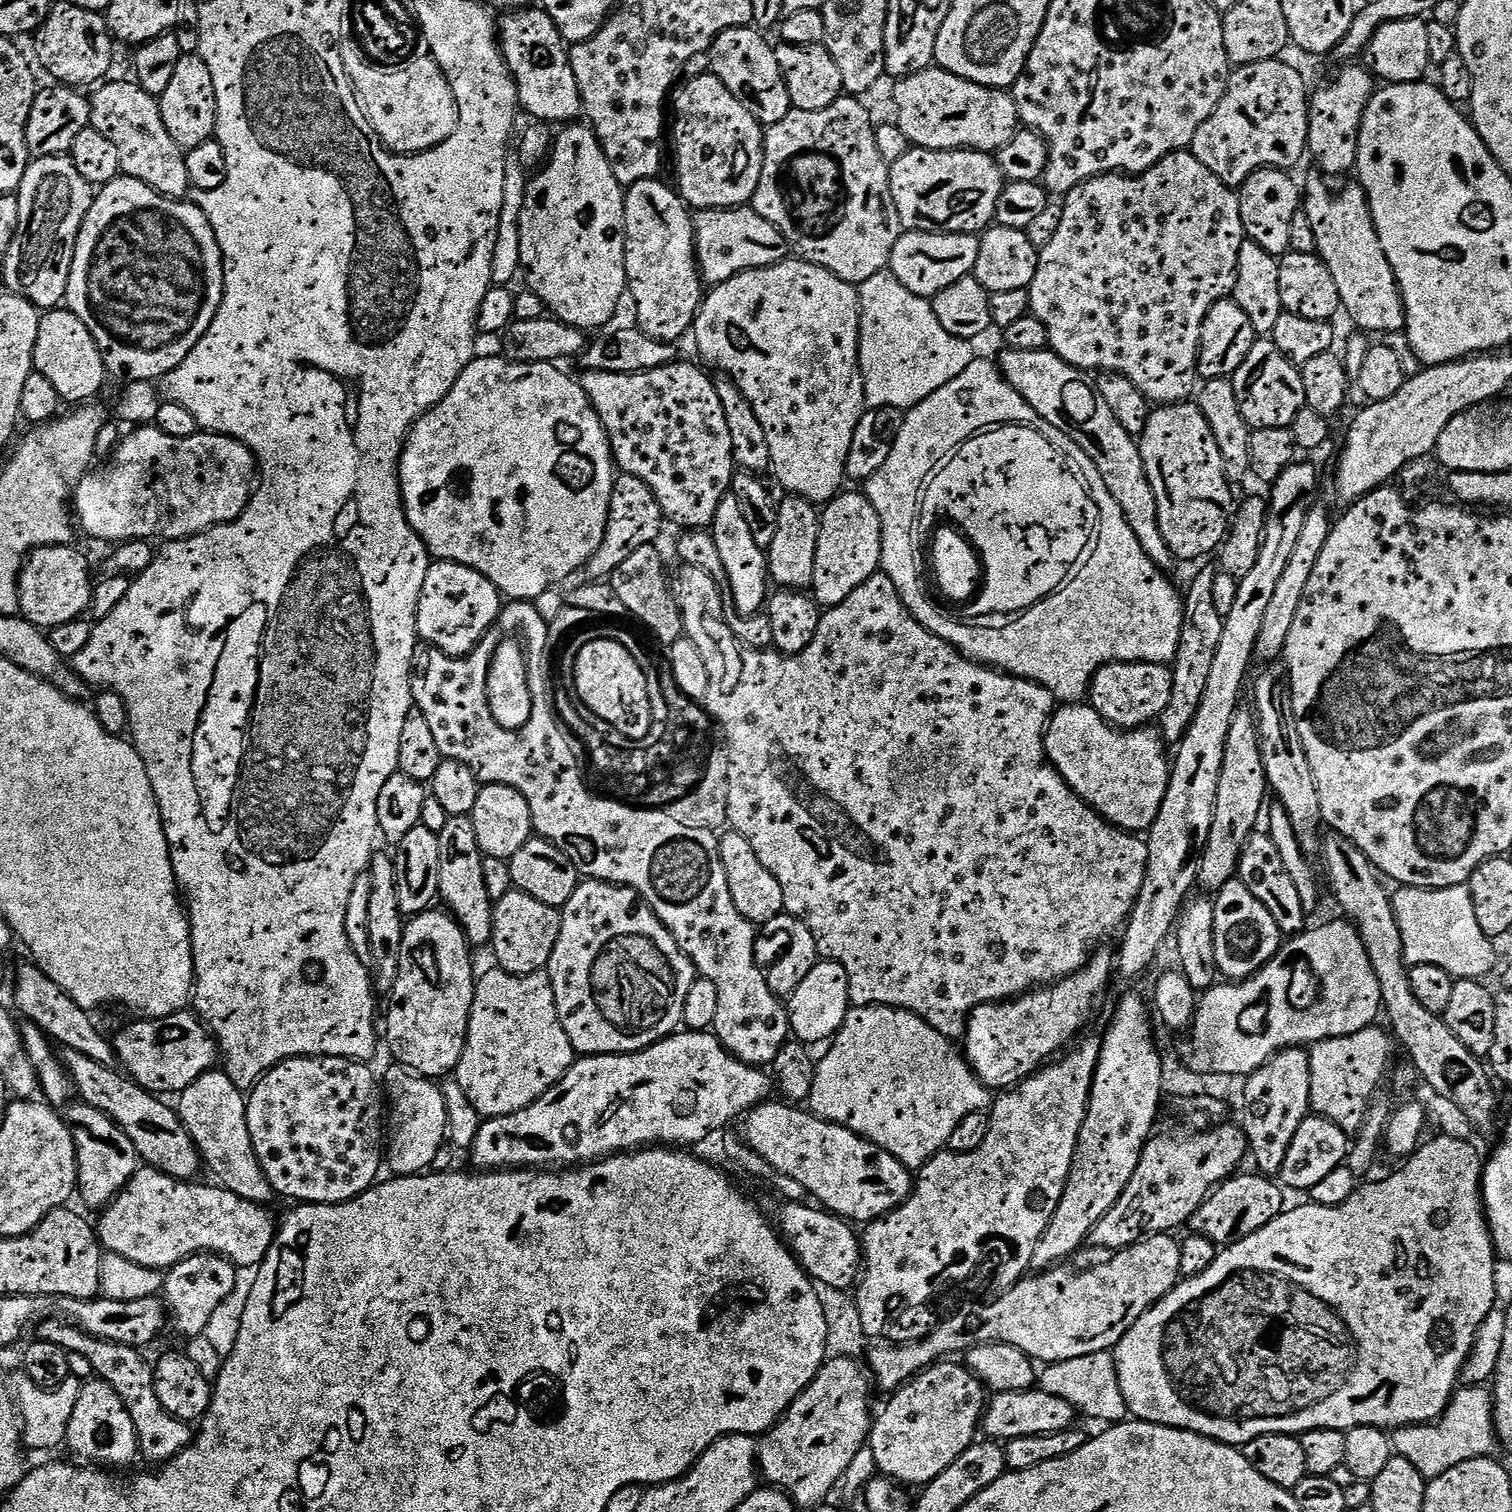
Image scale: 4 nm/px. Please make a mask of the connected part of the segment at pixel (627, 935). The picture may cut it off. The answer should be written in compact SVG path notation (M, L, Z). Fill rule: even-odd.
M585 879L580 887L574 890L574 894L570 894L570 902L566 902L560 912L558 942L554 942L554 950L550 954L550 962L546 971L552 983L556 1013L562 1022L562 1030L566 1030L566 1038L570 1038L573 1053L579 1054L581 1057L618 1056L626 1052L641 1052L643 1048L648 1048L664 1037L673 1035L681 1027L684 999L693 981L691 975L684 976L690 972L688 957L680 951L680 947L676 945L674 938L668 932L668 927L652 913L651 906L646 904L634 889L618 884L608 884L604 880Z

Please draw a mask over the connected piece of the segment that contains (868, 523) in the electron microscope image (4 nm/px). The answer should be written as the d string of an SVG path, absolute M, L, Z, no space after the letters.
M847 492L828 501L819 517L820 533L814 554L810 592L816 603L825 609L850 598L850 594L854 594L862 582L877 575L880 568L880 519L867 495Z

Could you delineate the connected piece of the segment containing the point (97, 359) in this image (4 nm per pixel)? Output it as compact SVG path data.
M64 306L41 315L38 336L34 342L32 367L54 386L54 390L58 390L61 401L68 403L69 400L72 406L91 401L88 399L98 395L106 381L104 359L90 330L86 330L83 322Z

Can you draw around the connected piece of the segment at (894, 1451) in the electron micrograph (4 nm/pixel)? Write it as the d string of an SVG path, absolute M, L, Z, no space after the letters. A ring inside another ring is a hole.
M948 1362L925 1368L897 1388L871 1421L870 1448L872 1444L875 1471L901 1486L926 1486L977 1439L986 1407L986 1389L963 1363L944 1363Z

